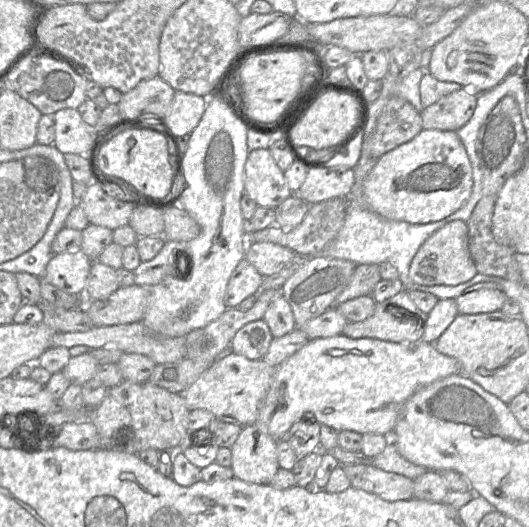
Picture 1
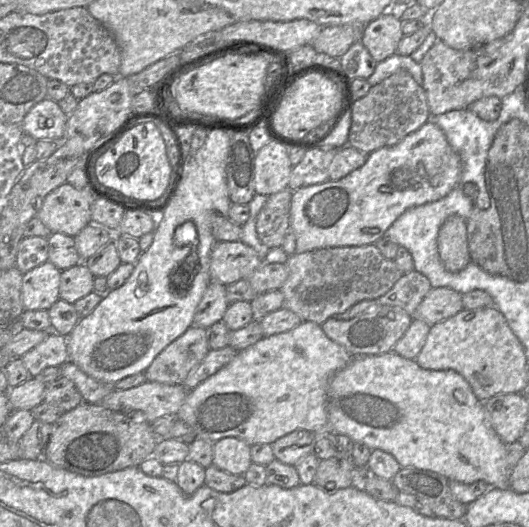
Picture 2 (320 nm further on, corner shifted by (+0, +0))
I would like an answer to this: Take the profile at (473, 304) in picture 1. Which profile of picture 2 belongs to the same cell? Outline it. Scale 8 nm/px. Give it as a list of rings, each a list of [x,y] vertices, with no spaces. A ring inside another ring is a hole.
[[[433,288],[417,307],[413,319],[420,319],[429,325],[446,320],[463,309],[462,294],[451,288]]]

